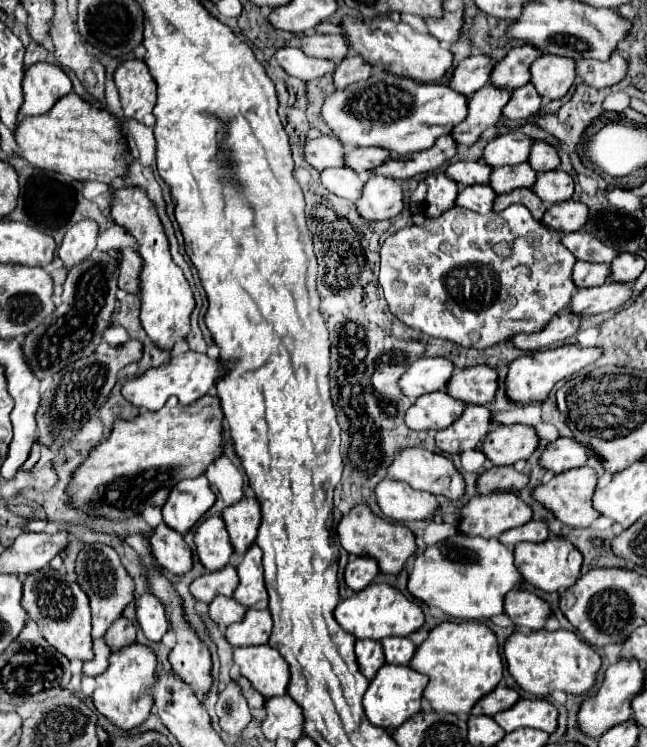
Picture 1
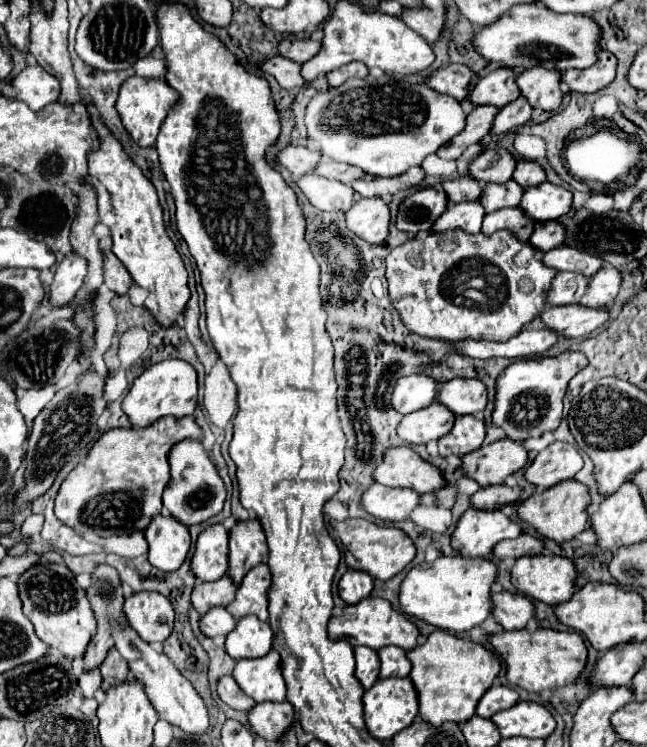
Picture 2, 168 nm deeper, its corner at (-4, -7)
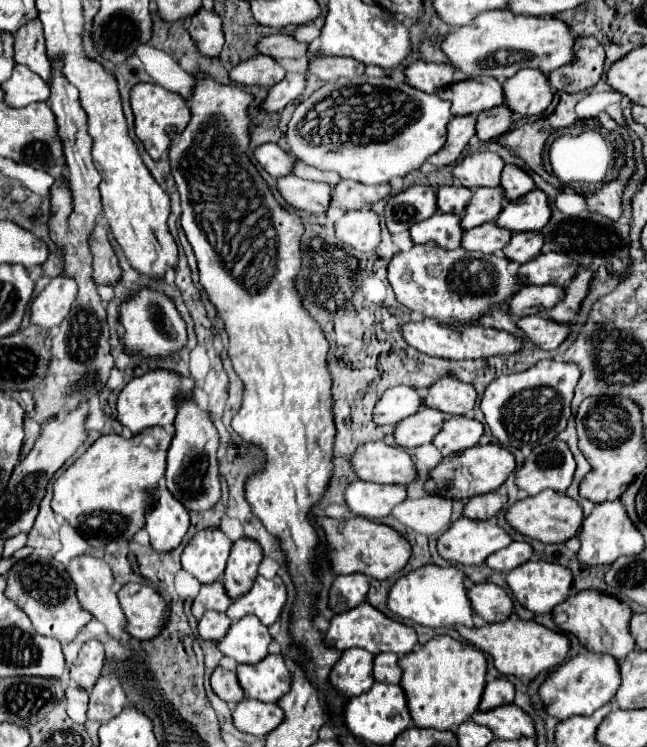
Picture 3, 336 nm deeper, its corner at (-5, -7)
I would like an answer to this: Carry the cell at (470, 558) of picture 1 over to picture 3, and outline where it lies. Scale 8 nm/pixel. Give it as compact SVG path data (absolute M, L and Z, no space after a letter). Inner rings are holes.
M425 564L407 576L401 576L391 592L387 606L393 614L413 620L423 626L439 628L439 626L473 626L473 608L467 596L467 576L463 570L455 566L437 566L437 564Z

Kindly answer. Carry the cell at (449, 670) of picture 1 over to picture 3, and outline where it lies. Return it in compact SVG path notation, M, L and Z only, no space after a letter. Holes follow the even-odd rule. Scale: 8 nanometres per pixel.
M435 636L421 650L401 656L399 664L403 670L399 684L405 690L415 726L453 730L475 714L487 674L487 658L481 650L457 642L451 636Z

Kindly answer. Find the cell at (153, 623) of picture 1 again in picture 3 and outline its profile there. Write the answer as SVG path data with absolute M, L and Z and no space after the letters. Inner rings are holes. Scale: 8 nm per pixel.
M125 584L117 596L119 596L119 604L127 616L127 632L133 638L151 640L151 638L159 636L161 630L169 624L169 616L171 616L169 600L155 588L145 586L145 584Z

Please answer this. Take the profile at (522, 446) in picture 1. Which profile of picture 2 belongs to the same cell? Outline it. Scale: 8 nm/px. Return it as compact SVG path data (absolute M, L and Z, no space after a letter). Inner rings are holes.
M504 438L464 454L460 470L464 472L464 476L476 480L484 488L502 484L506 476L520 470L526 462L528 462L526 448L514 440Z

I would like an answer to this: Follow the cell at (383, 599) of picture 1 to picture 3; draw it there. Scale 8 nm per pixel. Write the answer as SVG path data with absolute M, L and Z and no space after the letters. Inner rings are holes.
M361 602L359 606L351 608L347 612L335 614L331 618L331 626L325 632L325 644L331 648L339 648L339 650L349 650L349 648L357 646L357 648L369 650L371 654L395 652L395 654L403 656L403 654L409 654L413 650L413 646L417 644L417 632L407 624L387 618L381 610L377 610L369 602Z

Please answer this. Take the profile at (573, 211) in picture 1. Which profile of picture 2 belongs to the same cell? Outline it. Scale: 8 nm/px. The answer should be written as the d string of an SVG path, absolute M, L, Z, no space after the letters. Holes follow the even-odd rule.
M552 220L552 222L542 222L542 224L534 224L534 232L528 238L530 246L536 248L538 252L548 252L552 248L562 246L562 236L566 232L562 232L562 226Z

